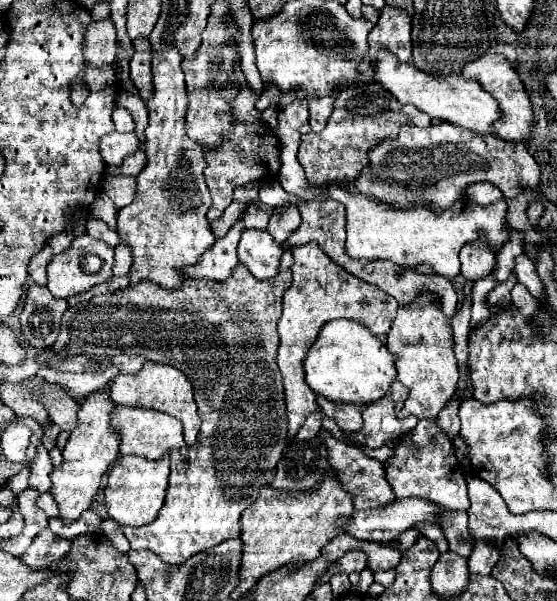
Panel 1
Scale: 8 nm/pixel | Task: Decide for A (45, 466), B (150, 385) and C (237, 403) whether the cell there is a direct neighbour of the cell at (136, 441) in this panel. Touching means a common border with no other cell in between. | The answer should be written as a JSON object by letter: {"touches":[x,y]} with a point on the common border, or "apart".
{"A":"apart","B":{"touches":[162,413]},"C":{"touches":[179,451]}}

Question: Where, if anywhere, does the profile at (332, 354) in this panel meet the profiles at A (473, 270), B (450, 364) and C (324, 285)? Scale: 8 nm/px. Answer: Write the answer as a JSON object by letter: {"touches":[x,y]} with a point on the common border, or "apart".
{"A":"apart","B":{"touches":[394,355]},"C":{"touches":[316,340]}}

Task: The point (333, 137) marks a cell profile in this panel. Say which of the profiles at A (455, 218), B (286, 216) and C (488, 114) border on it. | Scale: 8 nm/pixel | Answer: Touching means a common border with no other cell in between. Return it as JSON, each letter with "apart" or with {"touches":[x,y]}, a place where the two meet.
{"A":{"touches":[332,182]},"B":"apart","C":{"touches":[401,101]}}

